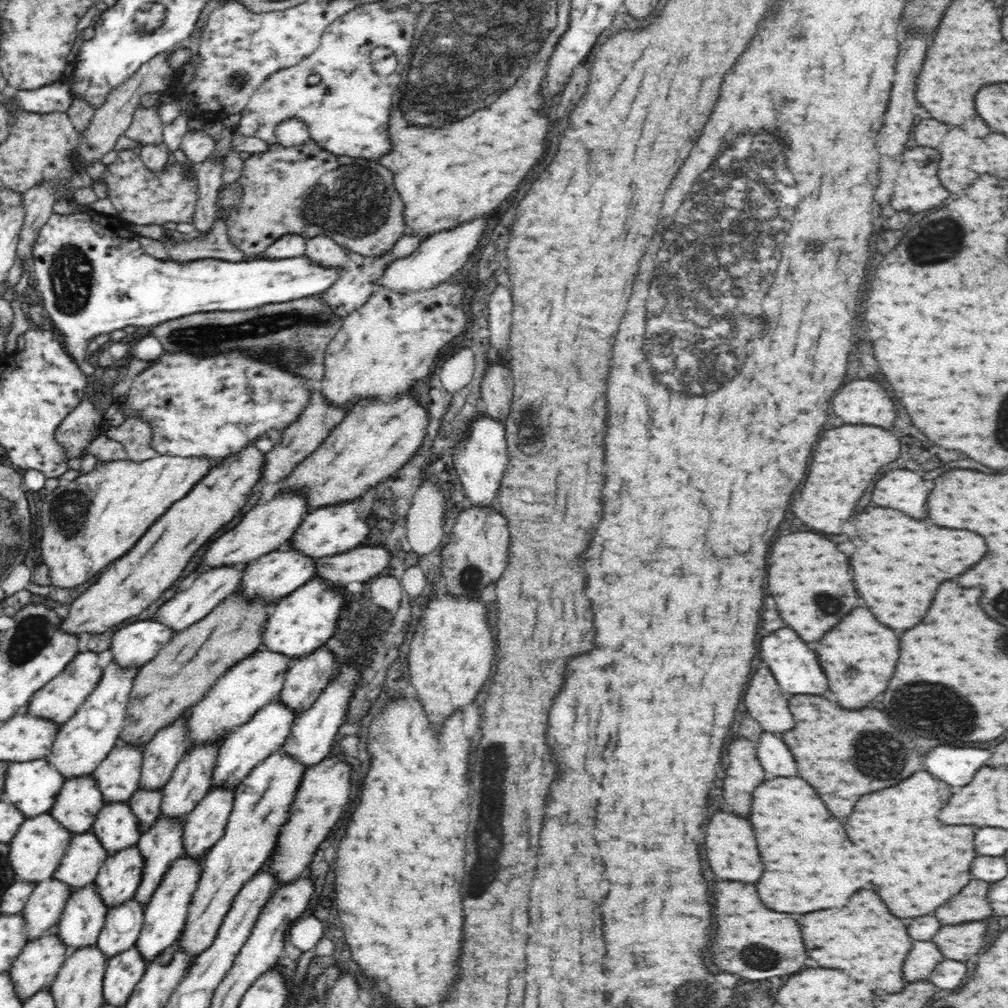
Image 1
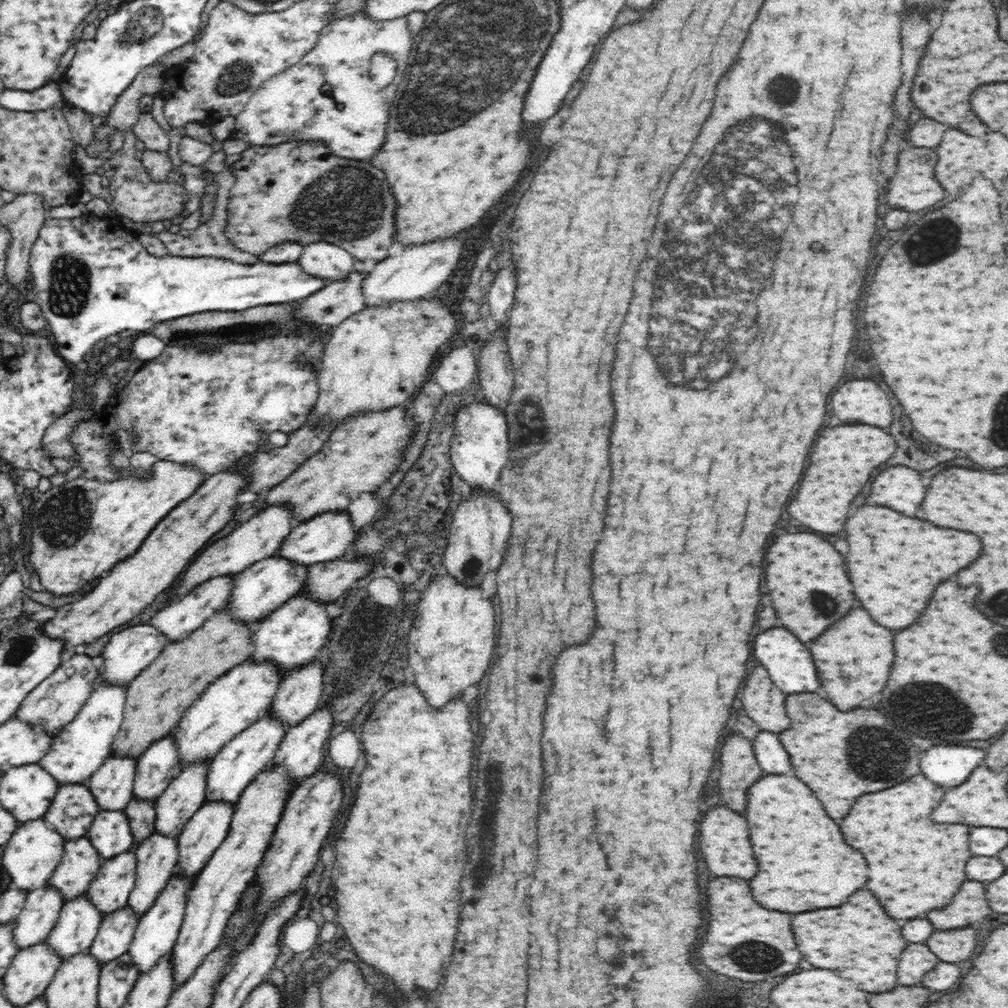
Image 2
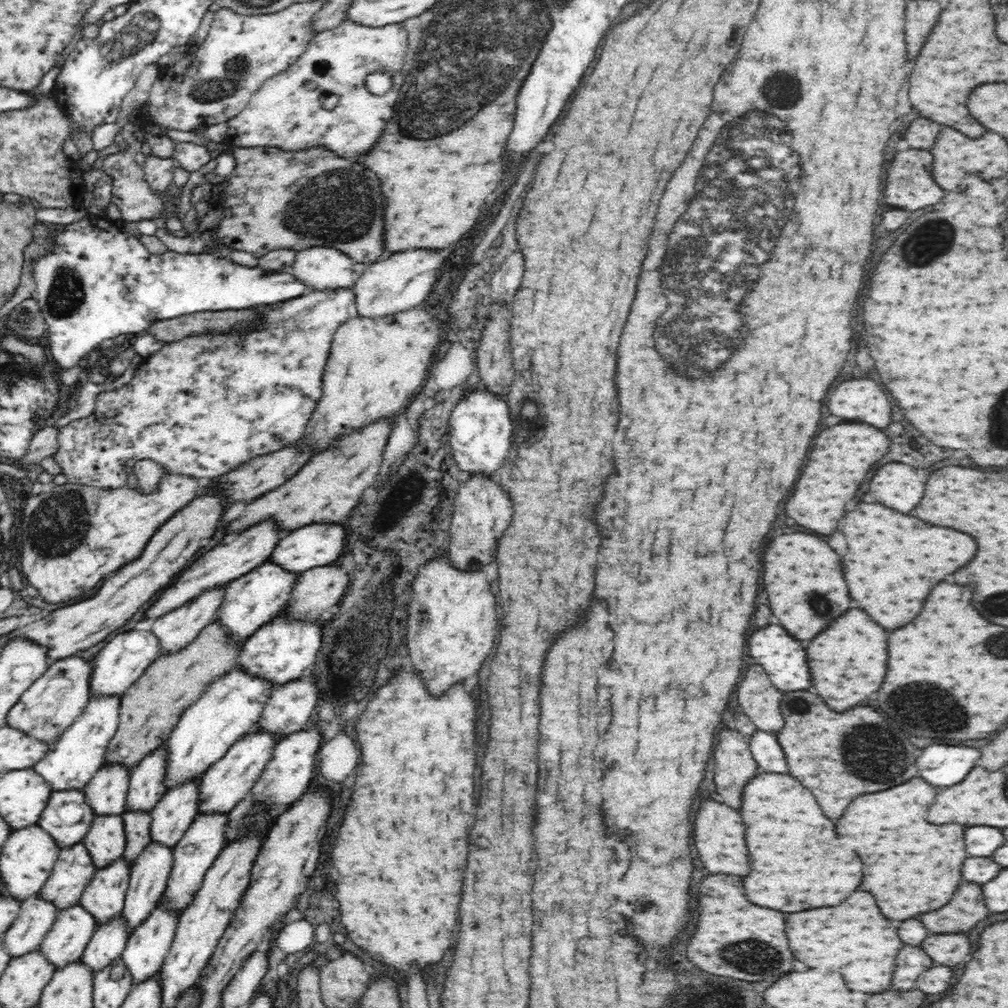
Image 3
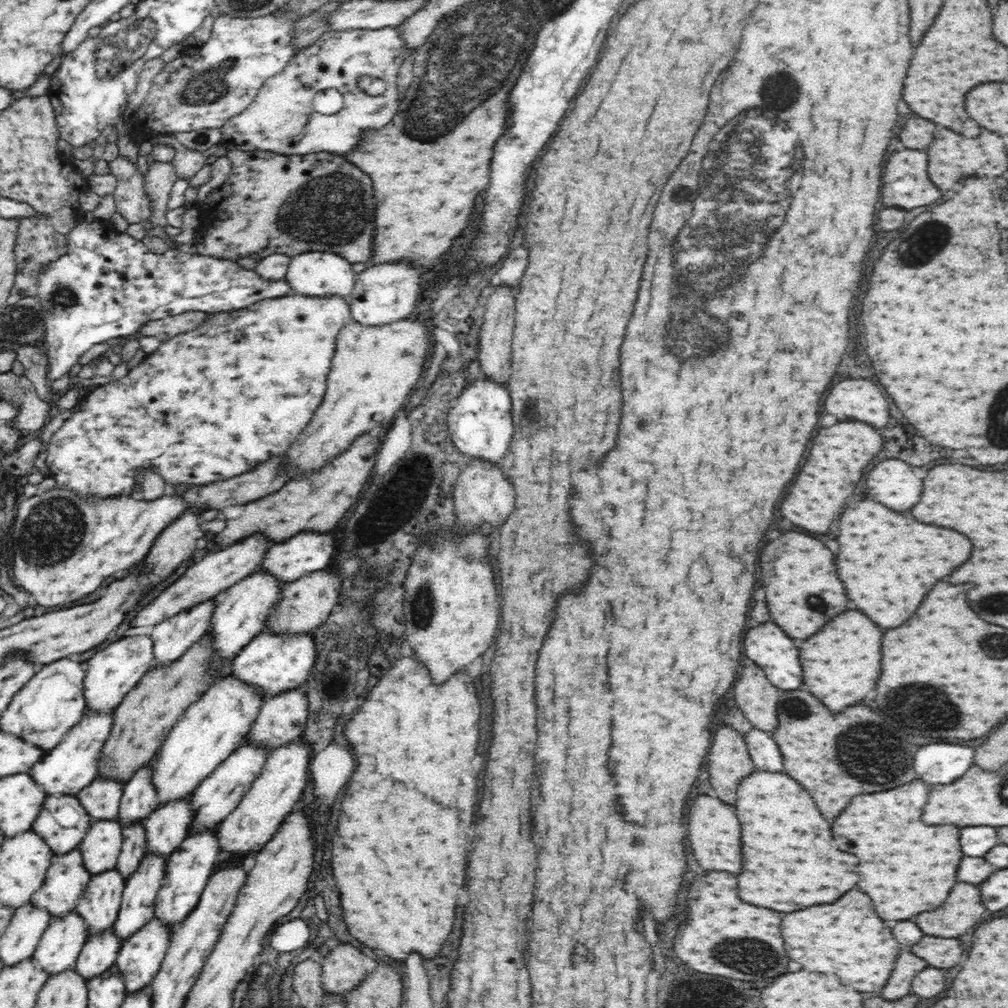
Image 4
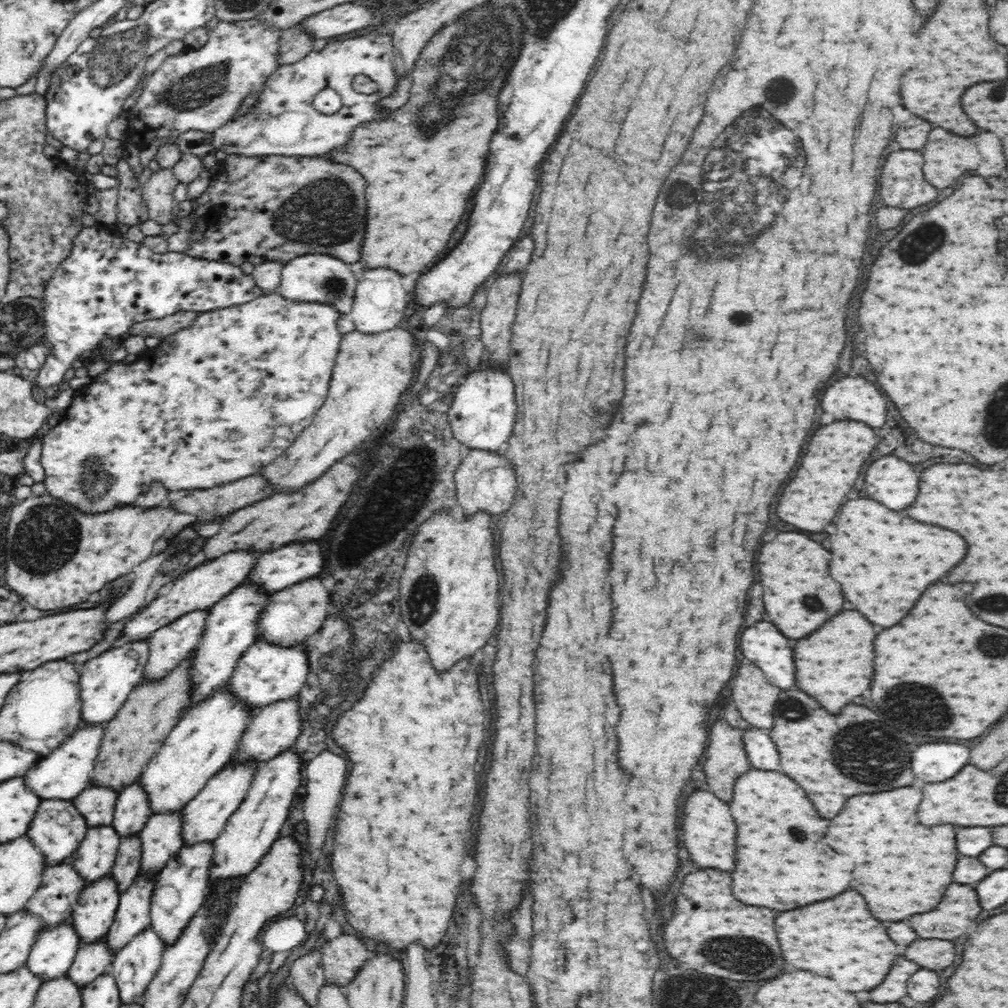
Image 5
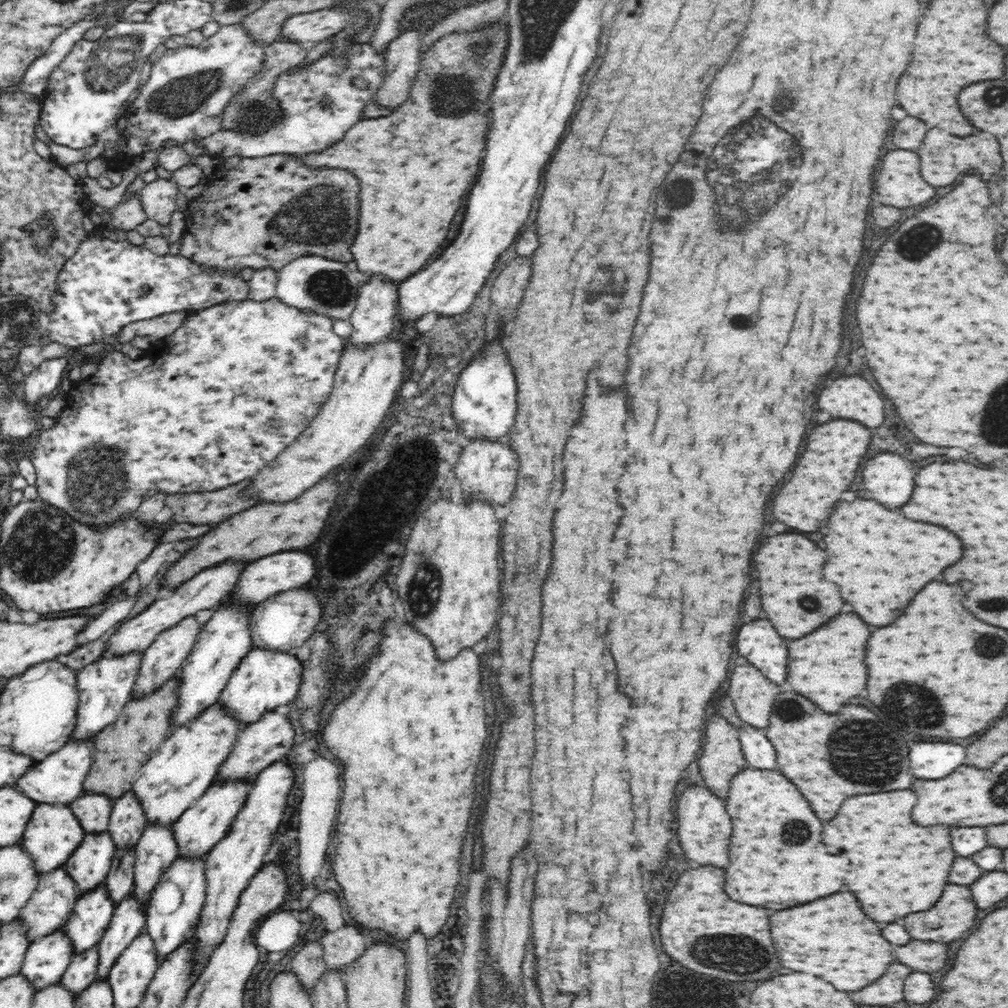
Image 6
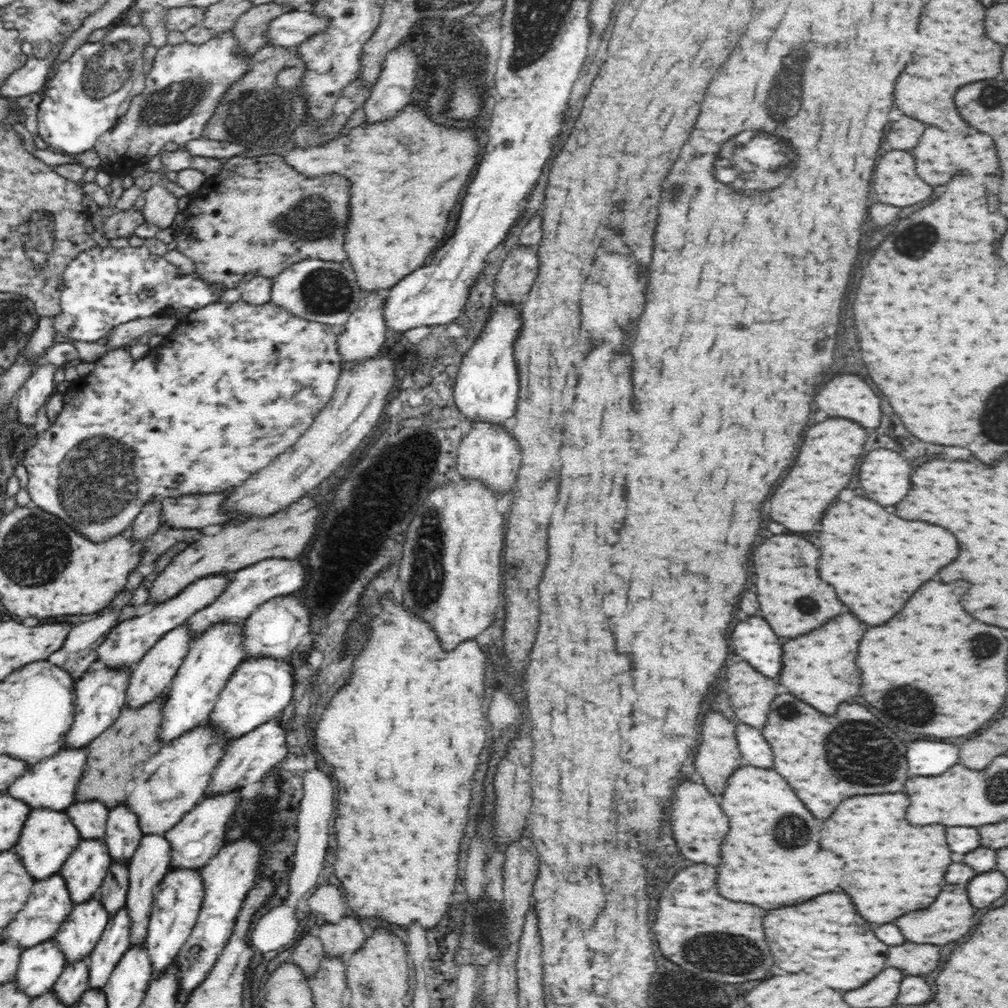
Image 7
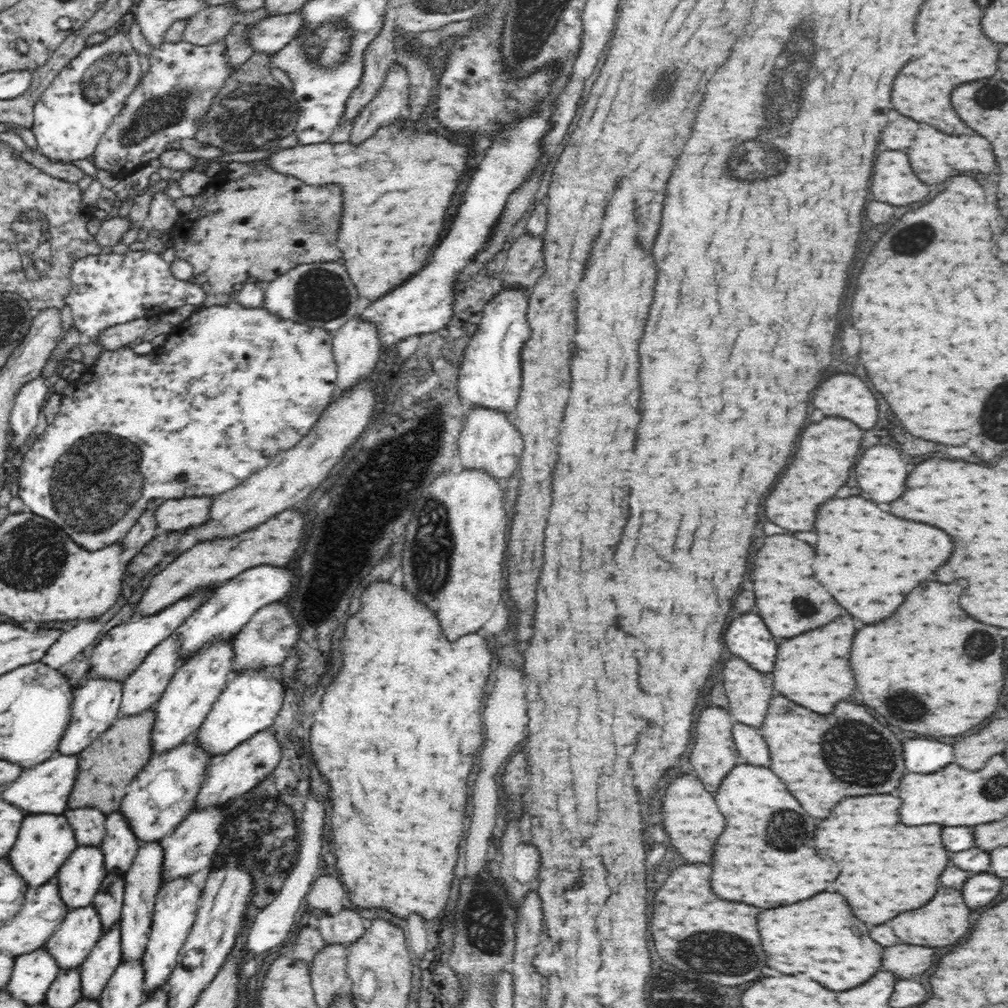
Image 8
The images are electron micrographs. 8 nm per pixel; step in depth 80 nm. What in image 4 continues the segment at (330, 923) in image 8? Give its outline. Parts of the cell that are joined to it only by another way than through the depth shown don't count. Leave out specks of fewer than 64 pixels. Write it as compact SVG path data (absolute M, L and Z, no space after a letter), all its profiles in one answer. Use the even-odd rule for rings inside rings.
M338 944L336 948L329 945L319 956L319 961L324 992L336 993L344 1002L345 994L376 968L376 962L370 962L370 958L352 944Z

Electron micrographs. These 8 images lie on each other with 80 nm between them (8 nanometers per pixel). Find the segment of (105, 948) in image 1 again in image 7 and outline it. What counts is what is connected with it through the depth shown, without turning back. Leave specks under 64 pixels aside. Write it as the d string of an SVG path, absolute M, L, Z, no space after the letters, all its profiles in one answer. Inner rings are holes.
M86 956L84 960L68 963L50 991L62 1004L69 1006L74 1004L88 989L90 989L89 956Z

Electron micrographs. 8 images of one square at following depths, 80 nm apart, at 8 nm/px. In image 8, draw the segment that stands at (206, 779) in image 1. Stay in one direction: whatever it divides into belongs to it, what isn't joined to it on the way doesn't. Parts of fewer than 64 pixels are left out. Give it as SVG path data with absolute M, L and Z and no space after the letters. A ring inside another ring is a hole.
M158 840L156 842L141 843L130 870L124 875L125 889L120 923L122 939L121 962L130 962L130 960L143 958L143 954L146 951L156 900L155 896L158 894L162 884L161 864L163 860L164 851Z

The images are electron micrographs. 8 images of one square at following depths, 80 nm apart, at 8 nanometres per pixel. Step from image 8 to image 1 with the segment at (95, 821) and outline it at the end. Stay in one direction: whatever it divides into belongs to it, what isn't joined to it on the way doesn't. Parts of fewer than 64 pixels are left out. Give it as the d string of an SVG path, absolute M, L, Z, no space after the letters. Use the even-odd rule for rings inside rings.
M119 742L92 773L105 805L126 803L139 789L143 748Z

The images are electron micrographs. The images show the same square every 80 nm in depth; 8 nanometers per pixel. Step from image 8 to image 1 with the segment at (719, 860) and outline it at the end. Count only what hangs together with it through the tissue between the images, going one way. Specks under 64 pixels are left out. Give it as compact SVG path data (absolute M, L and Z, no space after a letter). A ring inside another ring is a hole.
M774 778L762 782L754 790L750 822L764 862L764 874L754 886L766 908L800 914L840 908L854 892L872 890L872 885L868 884L872 883L878 870L872 854L852 846L844 826L830 816L814 788L802 778ZM848 870L860 872L852 874Z

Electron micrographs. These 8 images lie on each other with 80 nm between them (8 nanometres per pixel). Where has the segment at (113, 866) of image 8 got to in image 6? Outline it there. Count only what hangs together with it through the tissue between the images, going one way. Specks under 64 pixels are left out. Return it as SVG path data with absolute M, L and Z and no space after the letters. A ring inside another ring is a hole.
M133 790L122 795L120 799L113 802L107 830L116 850L135 848L147 826L146 815Z

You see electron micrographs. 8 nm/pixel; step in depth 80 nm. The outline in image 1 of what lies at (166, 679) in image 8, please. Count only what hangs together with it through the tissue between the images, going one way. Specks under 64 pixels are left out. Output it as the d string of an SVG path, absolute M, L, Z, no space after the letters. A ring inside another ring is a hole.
M246 565L241 566L218 566L218 568L208 568L200 571L193 584L183 592L176 593L172 600L168 600L160 610L156 612L154 619L164 626L169 626L172 630L182 632L188 626L196 624L204 616L208 616L222 600L226 600L232 592L239 590L239 584Z

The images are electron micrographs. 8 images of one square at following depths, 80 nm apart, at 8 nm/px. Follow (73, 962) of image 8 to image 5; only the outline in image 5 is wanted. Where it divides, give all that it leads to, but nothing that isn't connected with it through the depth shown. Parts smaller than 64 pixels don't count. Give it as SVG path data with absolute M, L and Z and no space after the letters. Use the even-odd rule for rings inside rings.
M110 874L84 888L71 914L81 945L96 943L109 931L120 900L116 881Z

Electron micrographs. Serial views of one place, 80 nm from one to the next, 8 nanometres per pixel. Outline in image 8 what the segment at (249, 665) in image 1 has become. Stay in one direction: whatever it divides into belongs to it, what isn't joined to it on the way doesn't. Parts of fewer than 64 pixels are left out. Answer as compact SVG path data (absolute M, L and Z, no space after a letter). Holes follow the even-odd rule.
M198 738L186 740L172 750L152 755L134 780L125 788L127 793L119 810L126 817L131 831L141 842L156 842L174 834L176 826L194 810L196 796L205 781L207 768L215 761L200 747Z

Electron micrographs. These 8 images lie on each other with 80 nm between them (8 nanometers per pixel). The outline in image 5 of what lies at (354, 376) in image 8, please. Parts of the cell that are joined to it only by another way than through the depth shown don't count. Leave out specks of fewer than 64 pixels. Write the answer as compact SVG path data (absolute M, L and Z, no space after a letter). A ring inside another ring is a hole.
M390 268L364 269L364 278L357 282L352 310L348 318L354 323L355 330L362 334L378 334L384 330L398 327L406 320L404 312L411 309L410 277L405 278Z

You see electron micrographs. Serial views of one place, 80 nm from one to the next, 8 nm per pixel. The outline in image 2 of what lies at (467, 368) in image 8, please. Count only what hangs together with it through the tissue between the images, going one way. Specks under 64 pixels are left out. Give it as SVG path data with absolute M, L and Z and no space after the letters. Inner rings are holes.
M474 401L458 409L454 422L454 436L450 441L450 461L455 471L470 484L471 489L492 491L502 469L508 462L508 421L505 411L484 401Z

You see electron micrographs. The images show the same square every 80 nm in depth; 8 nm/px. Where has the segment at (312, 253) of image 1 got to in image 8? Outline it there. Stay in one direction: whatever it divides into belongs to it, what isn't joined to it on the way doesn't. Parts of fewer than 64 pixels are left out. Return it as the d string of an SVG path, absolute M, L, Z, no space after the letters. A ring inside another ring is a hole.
M336 261L298 265L266 283L263 295L263 307L276 317L333 332L358 316L371 303L358 294L346 266Z

